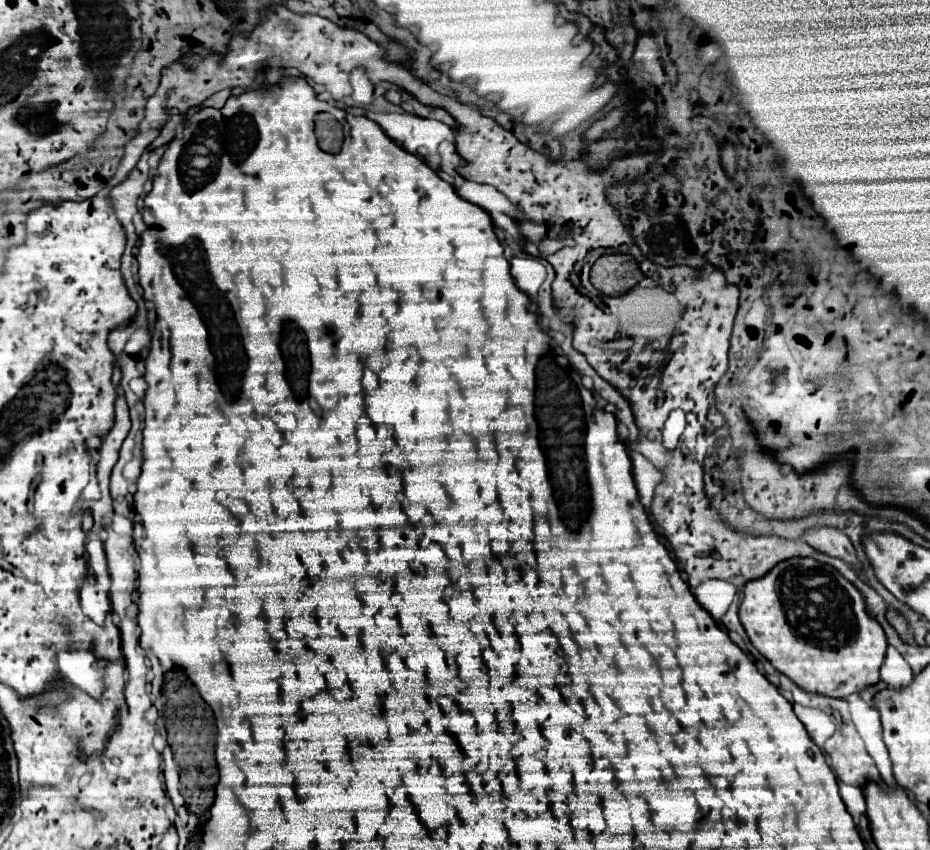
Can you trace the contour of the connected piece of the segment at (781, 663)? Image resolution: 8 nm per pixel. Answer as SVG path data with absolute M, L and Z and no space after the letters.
M813 555L785 559L765 573L765 577L747 581L743 587L743 603L739 605L739 619L753 647L769 659L777 671L807 691L847 697L879 681L879 667L887 649L883 627L867 611L863 593L835 567L819 563Z

